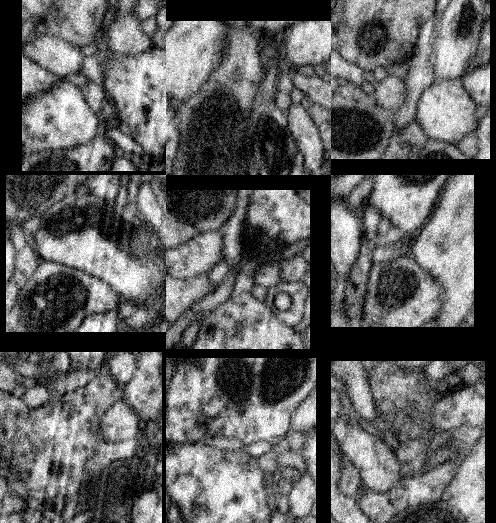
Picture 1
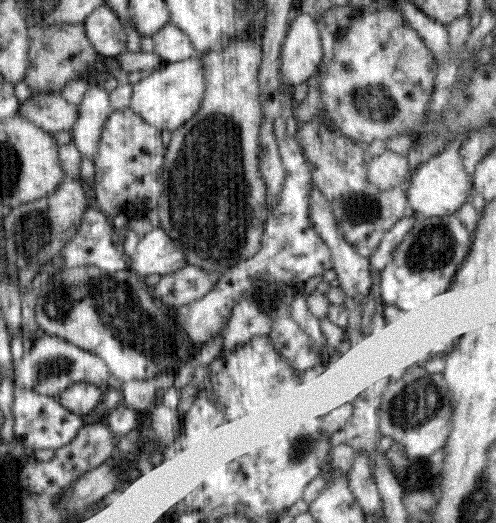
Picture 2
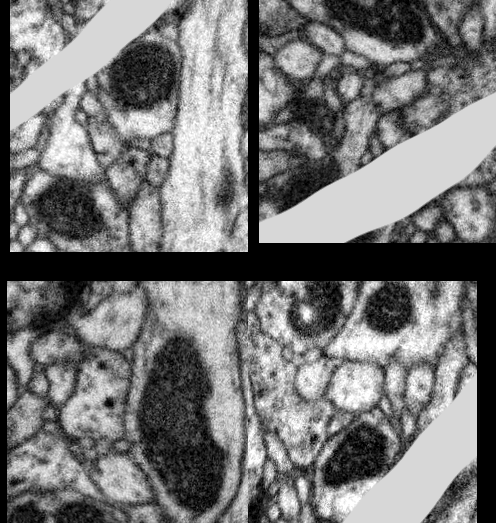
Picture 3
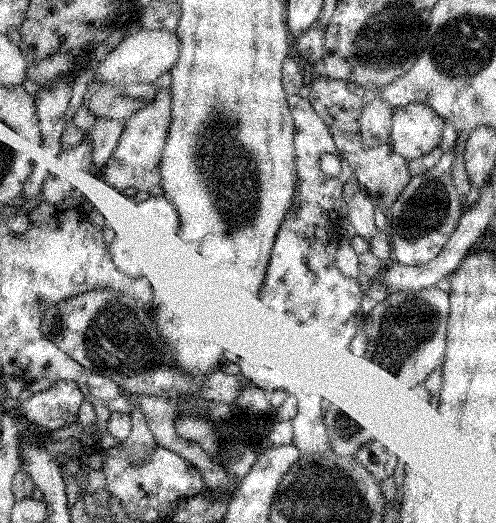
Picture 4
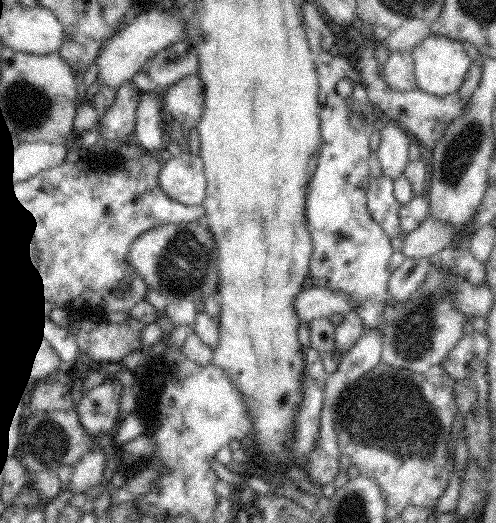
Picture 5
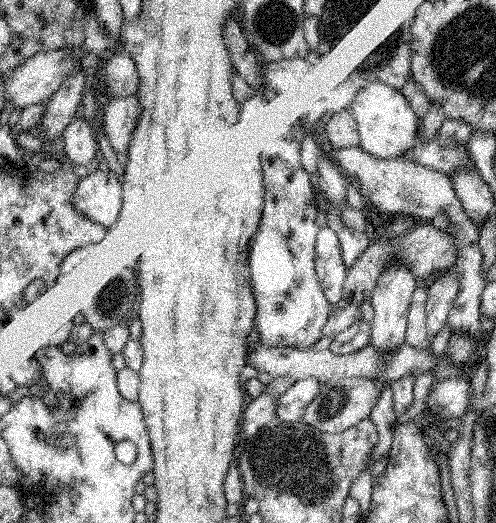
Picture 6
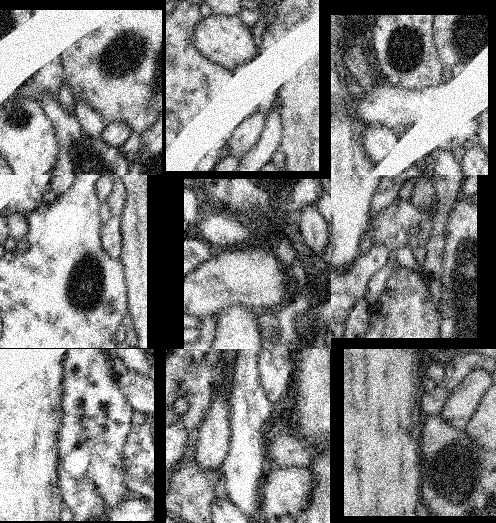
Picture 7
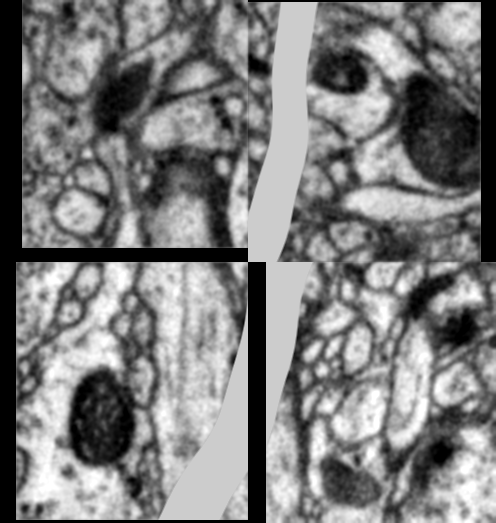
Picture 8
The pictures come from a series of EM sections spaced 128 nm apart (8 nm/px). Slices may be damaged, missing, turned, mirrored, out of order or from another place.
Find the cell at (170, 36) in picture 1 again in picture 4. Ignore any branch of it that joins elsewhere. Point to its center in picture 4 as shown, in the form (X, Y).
(144, 56)

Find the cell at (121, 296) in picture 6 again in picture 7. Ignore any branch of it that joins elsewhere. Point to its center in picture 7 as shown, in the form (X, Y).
(246, 135)

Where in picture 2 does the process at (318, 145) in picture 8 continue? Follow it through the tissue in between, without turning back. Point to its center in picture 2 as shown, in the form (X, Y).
(388, 171)

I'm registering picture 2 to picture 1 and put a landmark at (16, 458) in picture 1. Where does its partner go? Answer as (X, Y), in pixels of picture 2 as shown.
(10, 504)

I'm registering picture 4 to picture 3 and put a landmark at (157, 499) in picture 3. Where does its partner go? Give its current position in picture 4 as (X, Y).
(198, 229)

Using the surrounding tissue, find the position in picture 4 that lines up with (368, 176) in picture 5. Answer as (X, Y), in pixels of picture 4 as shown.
(337, 215)

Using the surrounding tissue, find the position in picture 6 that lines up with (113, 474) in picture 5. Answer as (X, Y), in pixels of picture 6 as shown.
(25, 504)

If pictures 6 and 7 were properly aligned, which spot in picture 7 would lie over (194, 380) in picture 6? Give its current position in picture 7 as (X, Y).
(373, 400)

